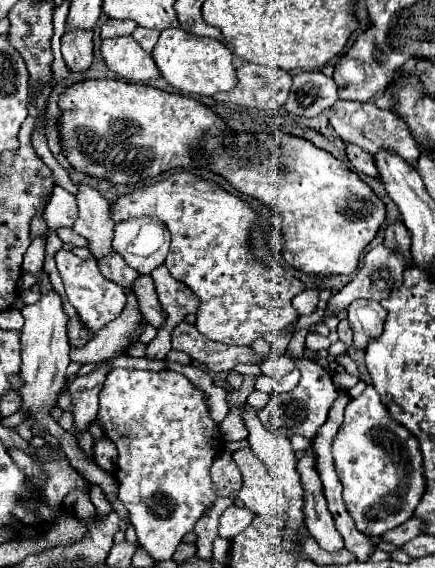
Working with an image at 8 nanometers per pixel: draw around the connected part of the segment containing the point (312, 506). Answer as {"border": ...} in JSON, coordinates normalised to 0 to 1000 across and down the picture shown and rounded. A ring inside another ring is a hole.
{"border":[[[720,775],[710,778],[701,803],[683,810],[683,831],[692,838],[697,852],[697,905],[701,905],[701,926],[710,930],[715,944],[733,954],[738,965],[770,972],[789,965],[789,947],[779,944],[766,908],[752,898],[752,880],[743,870],[743,852],[729,831],[729,806]]]}

